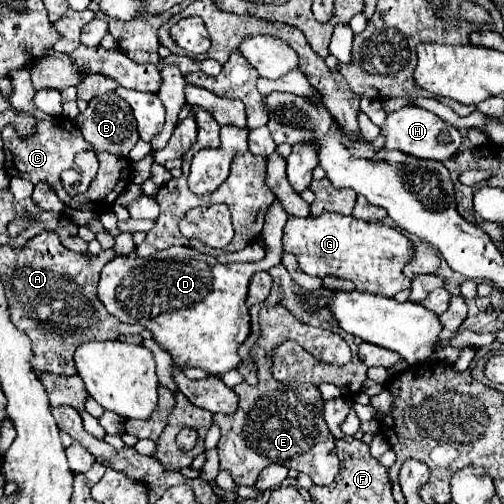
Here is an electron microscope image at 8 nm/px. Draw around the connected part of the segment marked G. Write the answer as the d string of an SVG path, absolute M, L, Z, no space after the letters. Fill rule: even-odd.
M337 213L289 217L283 231L283 249L295 255L301 271L307 275L335 275L351 279L359 291L393 297L395 293L411 287L411 281L403 275L403 267L415 257L415 243L399 229L383 223L367 223Z

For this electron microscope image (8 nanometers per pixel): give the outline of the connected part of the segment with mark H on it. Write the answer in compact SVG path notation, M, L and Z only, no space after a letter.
M403 107L399 111L387 113L383 131L385 131L387 149L399 149L403 153L409 153L409 155L415 155L421 159L447 161L453 155L457 155L457 151L461 151L461 145L465 143L465 137L461 135L461 131L457 127L449 125L435 113L421 109L421 107Z

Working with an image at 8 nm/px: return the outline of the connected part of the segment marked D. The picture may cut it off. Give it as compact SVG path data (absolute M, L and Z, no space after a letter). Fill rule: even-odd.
M181 245L181 247L169 247L169 249L159 251L159 253L155 253L155 255L149 255L149 257L117 257L117 259L113 259L111 263L107 263L107 265L103 267L103 271L101 271L101 281L99 281L97 291L99 291L99 299L103 301L103 305L107 307L107 311L109 311L111 315L115 315L119 321L125 321L125 323L141 323L141 325L145 325L147 329L151 329L151 331L153 331L153 339L173 355L173 361L175 361L179 367L191 365L191 367L201 367L203 371L213 373L213 375L215 375L215 373L217 373L217 375L223 375L223 373L227 373L227 371L231 371L231 369L237 369L237 367L241 365L239 345L249 337L249 331L251 331L251 315L249 315L247 301L245 301L245 293L247 293L247 289L249 289L249 281L253 279L253 273L273 267L273 263L269 263L269 261L273 261L273 257L269 259L266 253L265 258L257 262L219 263L213 255L201 253L201 251L193 249L193 247L185 247L185 245Z

